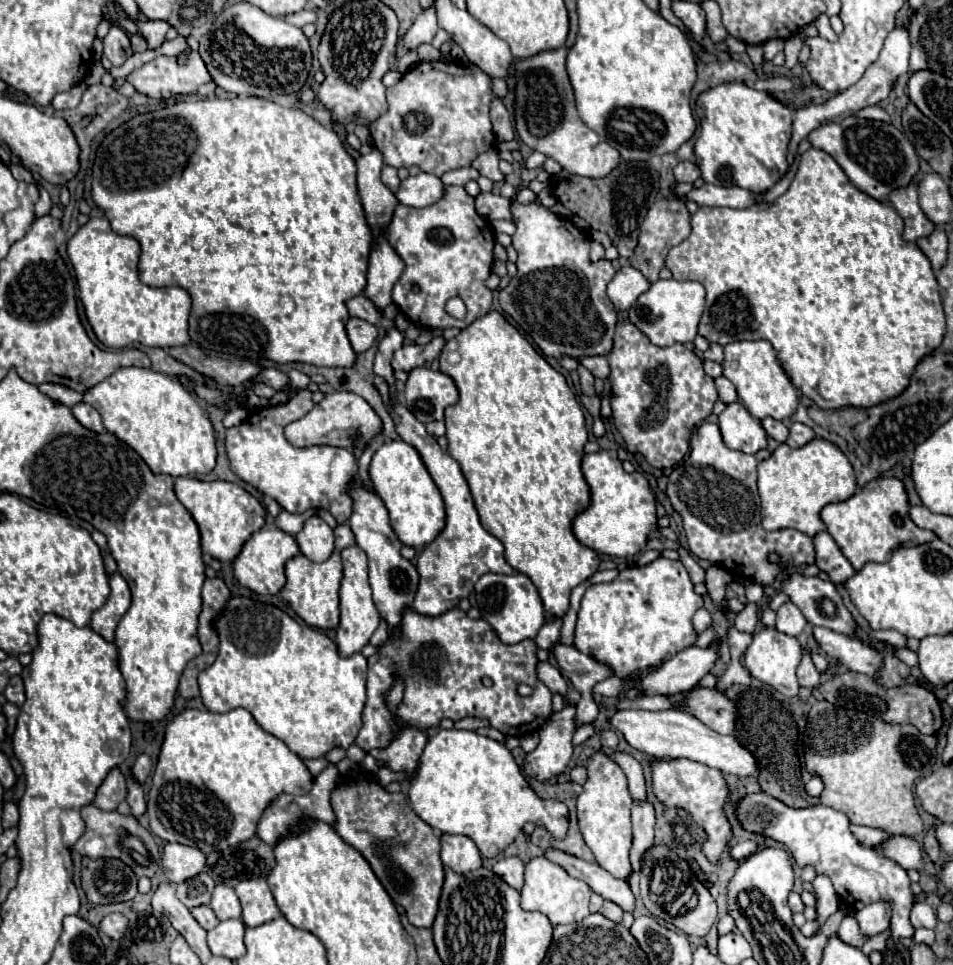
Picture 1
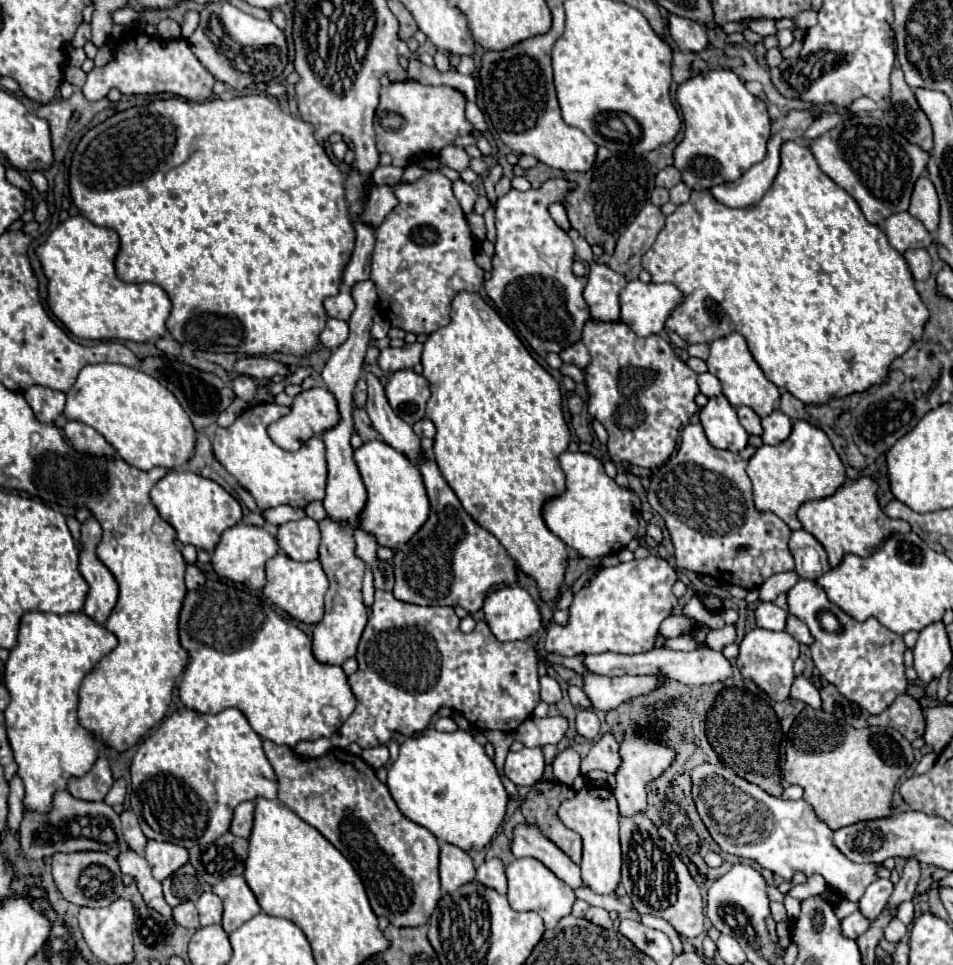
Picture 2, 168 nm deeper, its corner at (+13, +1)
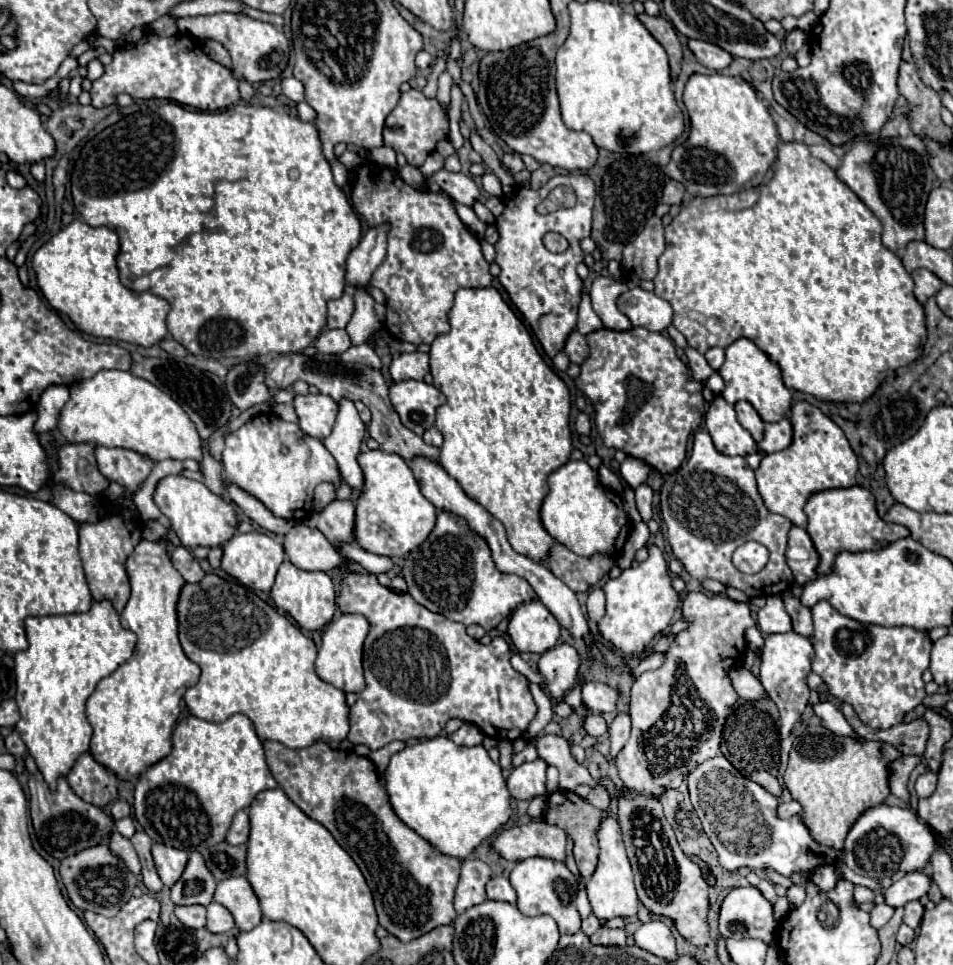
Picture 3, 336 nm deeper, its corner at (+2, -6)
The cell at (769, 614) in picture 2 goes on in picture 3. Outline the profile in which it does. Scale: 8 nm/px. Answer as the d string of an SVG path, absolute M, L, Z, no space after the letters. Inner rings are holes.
M769 596L767 604L759 610L759 630L763 634L783 634L783 632L791 632L791 616L785 610L785 604L781 600L781 596Z

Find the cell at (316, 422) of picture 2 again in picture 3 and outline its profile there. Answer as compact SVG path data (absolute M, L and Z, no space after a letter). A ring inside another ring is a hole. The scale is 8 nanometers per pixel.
M323 394L295 396L293 406L299 416L299 426L303 434L311 438L319 438L319 440L331 434L331 428L339 412L339 404L333 398Z

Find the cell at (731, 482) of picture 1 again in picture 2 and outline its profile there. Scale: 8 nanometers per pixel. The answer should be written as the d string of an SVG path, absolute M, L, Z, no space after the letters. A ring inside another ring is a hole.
M686 425L678 455L666 471L656 471L648 487L648 503L664 519L674 545L676 565L694 573L710 575L720 585L740 585L744 589L760 587L768 577L794 571L794 559L788 549L790 527L774 513L762 513L752 503L752 483L746 475L746 461L732 451L716 449L708 443L702 425Z

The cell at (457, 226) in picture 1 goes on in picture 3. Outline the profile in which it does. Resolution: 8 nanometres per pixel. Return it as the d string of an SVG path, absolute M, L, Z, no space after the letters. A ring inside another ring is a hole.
M363 164L357 172L357 182L351 192L351 202L355 210L367 218L369 226L377 226L381 222L389 222L389 246L385 262L373 272L371 286L381 288L385 294L387 318L385 326L397 340L419 344L431 344L437 336L447 334L449 326L449 310L453 306L453 296L459 288L489 288L493 276L489 274L489 264L481 254L479 240L469 232L469 228L457 216L453 200L447 192L431 192L431 190L417 190L405 184L393 170L383 168L379 164Z

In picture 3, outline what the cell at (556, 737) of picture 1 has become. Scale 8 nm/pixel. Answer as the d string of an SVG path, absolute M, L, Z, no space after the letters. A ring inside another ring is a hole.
M543 758L513 768L507 778L507 788L511 796L517 800L531 800L535 796L545 796L547 794L545 770L547 762Z

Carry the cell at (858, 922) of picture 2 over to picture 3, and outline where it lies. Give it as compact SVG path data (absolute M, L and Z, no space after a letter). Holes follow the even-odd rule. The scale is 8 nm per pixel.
M877 904L873 910L871 910L871 926L875 928L875 930L879 930L879 928L883 928L887 922L889 922L889 918L893 916L893 908L891 906L887 906L887 904Z

